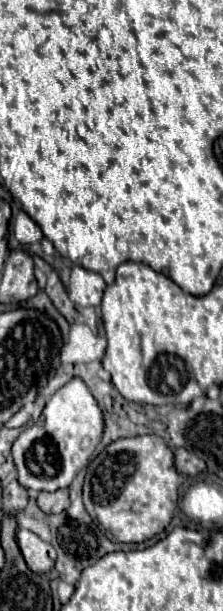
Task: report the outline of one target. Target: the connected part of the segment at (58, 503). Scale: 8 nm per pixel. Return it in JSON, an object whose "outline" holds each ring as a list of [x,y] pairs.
{"outline":[[[56,490],[54,494],[38,494],[36,500],[44,514],[60,514],[70,506],[68,490]]]}

